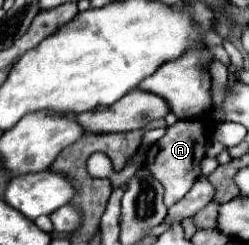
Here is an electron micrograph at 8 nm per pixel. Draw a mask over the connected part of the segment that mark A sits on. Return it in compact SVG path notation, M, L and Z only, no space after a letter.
M179 120L177 124L169 126L166 134L151 146L151 152L147 154L147 168L153 172L157 180L161 180L165 188L165 206L171 208L177 204L195 184L195 180L201 176L201 160L205 158L205 146L209 138L209 130L199 120Z

